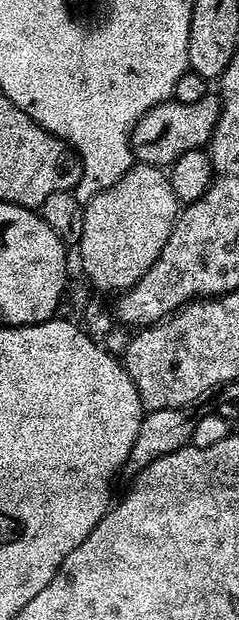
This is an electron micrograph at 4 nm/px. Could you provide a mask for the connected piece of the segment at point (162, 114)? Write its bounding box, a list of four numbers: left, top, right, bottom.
[129,95,221,167]

